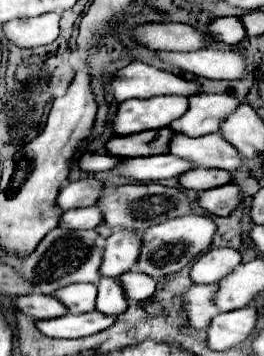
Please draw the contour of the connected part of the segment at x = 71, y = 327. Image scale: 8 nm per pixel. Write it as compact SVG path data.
M92 311L92 313L80 313L80 315L68 313L64 317L36 321L36 327L48 337L78 339L78 337L88 337L88 335L100 333L100 331L108 329L114 321L116 321L114 315Z

